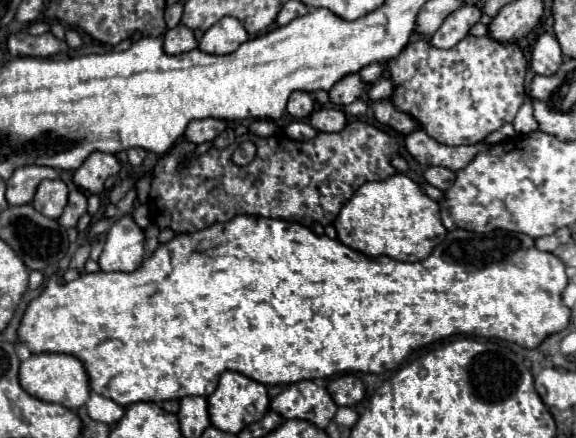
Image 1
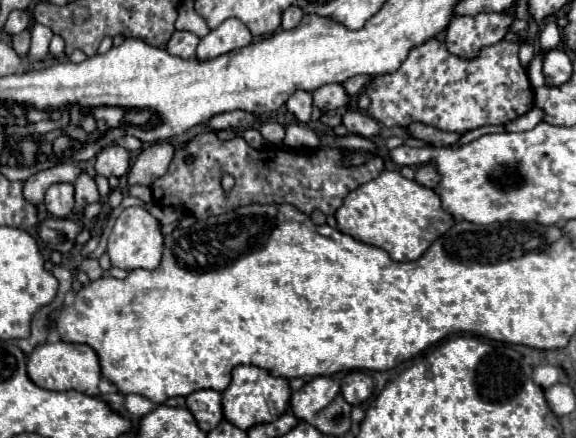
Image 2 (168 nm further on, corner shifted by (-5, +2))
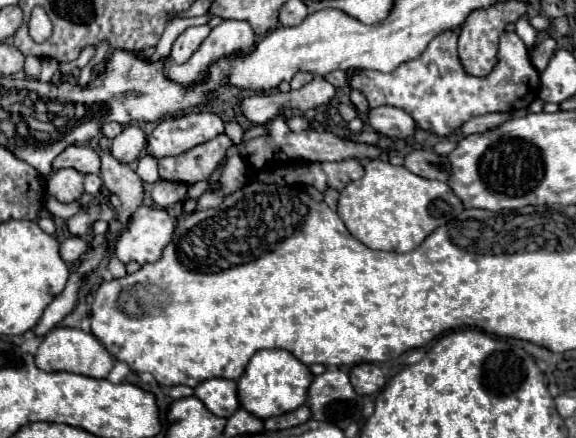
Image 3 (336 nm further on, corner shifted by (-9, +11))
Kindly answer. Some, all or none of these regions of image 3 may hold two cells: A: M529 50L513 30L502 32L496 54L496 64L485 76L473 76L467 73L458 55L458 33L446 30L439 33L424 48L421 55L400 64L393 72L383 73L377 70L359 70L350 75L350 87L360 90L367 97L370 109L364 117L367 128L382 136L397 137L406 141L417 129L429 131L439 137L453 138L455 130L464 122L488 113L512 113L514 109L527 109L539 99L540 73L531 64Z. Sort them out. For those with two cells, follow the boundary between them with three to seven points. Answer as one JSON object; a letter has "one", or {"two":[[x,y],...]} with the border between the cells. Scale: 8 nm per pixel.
{"A":{"two":[[370,109],[383,104],[393,105],[402,109],[416,127]]}}

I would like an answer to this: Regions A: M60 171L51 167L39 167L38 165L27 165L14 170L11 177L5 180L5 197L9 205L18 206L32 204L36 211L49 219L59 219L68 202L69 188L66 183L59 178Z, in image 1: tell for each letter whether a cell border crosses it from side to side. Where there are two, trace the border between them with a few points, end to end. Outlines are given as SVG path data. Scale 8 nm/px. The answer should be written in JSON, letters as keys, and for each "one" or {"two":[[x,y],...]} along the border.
{"A":{"two":[[58,178],[44,178],[37,185],[30,201],[31,203]]}}

